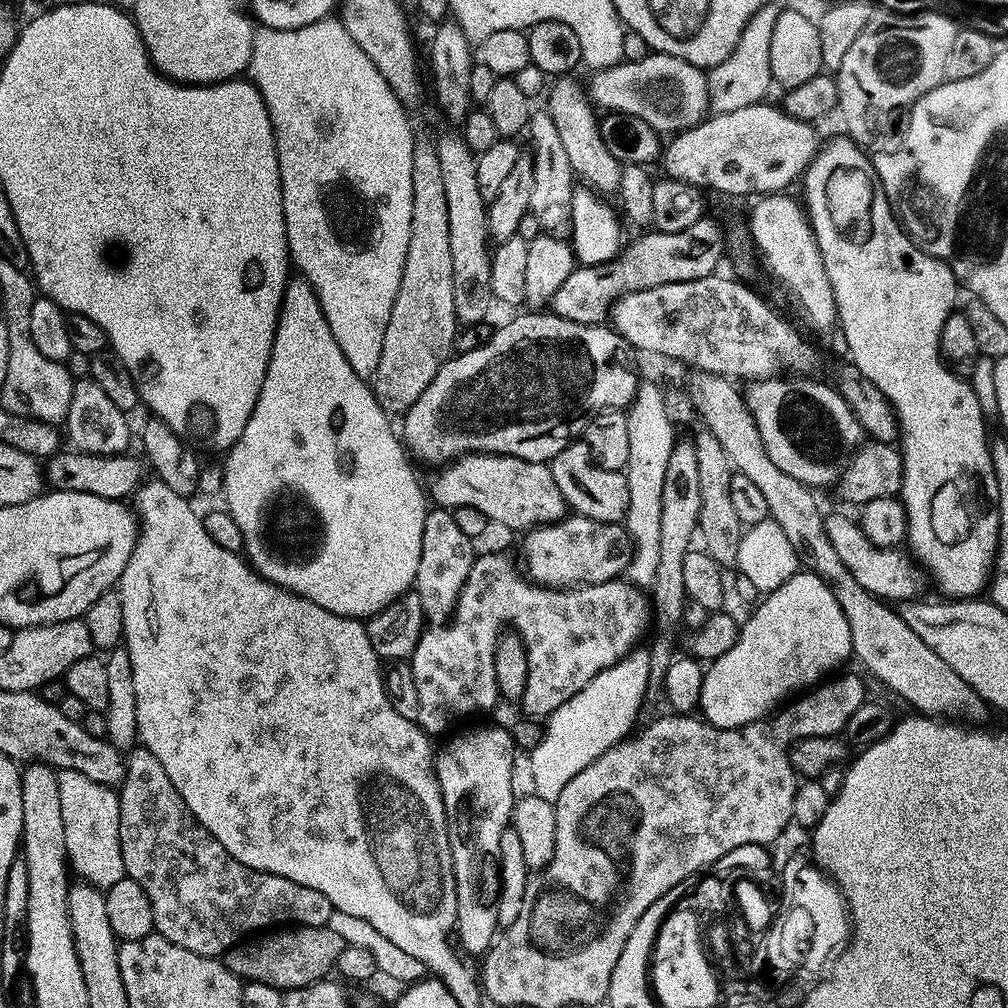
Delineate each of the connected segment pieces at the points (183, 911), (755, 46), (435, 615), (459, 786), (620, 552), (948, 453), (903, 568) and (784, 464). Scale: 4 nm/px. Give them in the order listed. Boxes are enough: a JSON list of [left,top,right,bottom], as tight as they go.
[[118,746,333,958],[707,3,781,112],[414,506,476,624],[434,728,516,950],[524,514,630,588],[802,134,1000,598],[824,512,926,602],[746,378,865,490]]

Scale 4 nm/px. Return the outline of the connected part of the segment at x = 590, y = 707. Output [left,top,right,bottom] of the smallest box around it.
[530,650,650,802]

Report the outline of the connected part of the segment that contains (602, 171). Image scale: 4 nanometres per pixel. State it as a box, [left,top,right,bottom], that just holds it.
[546,74,622,194]

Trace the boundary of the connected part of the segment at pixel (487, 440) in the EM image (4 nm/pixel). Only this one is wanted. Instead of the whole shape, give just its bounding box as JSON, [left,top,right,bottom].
[402,310,638,466]

